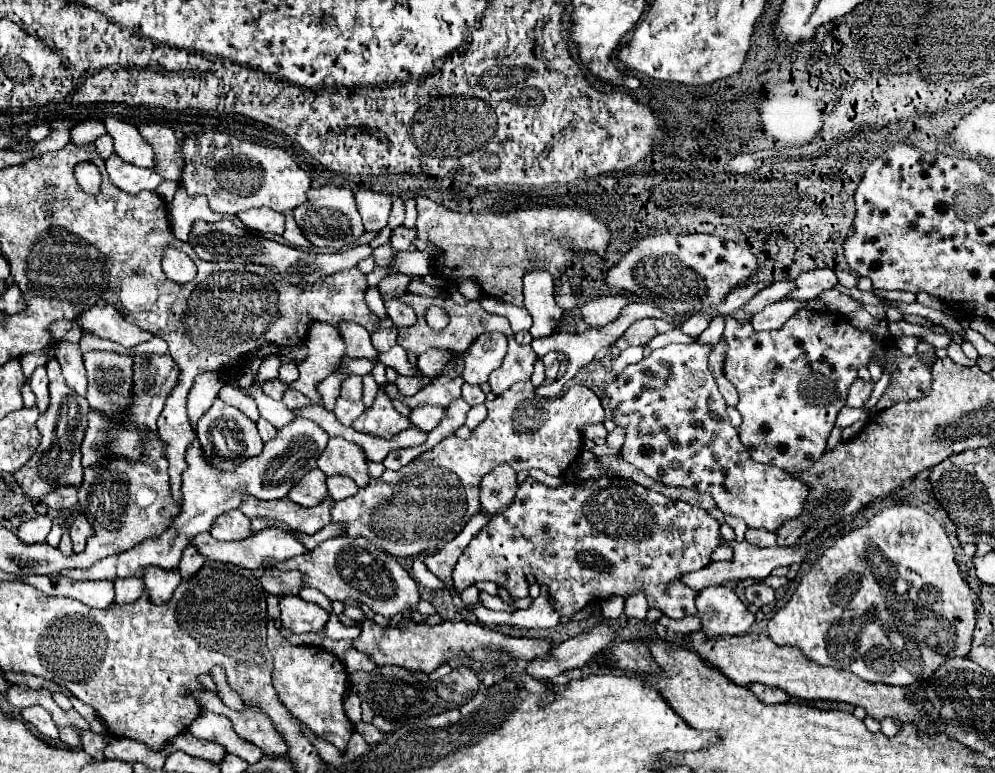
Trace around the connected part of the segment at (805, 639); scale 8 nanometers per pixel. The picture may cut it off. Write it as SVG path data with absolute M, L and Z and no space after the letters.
M893 504L864 526L840 536L832 548L822 550L790 602L768 622L768 636L778 646L800 648L822 666L850 670L868 682L908 686L932 676L944 660L966 658L972 648L974 624L976 594L960 576L944 528L920 508Z

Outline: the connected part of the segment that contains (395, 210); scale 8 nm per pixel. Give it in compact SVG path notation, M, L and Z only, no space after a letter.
M394 196L392 198L392 212L390 212L390 218L388 218L388 226L390 228L396 228L400 226L404 220L404 204L402 204L402 198L400 196Z

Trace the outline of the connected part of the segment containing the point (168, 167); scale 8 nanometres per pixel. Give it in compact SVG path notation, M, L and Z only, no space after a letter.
M148 124L138 128L142 138L152 144L156 150L156 166L154 170L164 180L180 180L180 172L184 168L184 158L180 156L180 144L182 140L174 134L172 128L160 126L160 124Z

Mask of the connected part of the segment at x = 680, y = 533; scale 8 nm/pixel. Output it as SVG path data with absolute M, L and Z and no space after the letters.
M596 476L576 484L548 488L528 478L520 486L510 508L500 512L500 516L494 516L464 548L452 580L460 592L470 584L490 580L494 584L502 584L512 596L524 598L528 594L526 576L534 576L538 584L548 586L560 616L572 616L594 598L604 600L614 594L626 598L630 594L644 592L650 608L658 608L670 618L684 618L688 614L696 614L694 600L698 592L680 584L680 576L708 566L712 552L722 544L724 536L720 534L720 524L704 508L672 500L662 492L644 488L632 480Z

